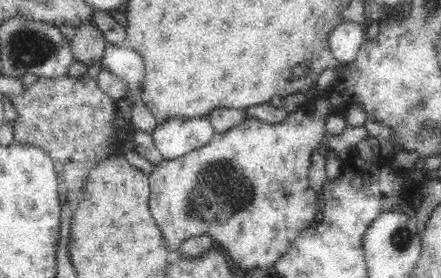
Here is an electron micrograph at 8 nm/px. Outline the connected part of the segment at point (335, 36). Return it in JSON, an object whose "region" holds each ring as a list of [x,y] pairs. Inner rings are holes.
{"region":[[[343,21],[332,30],[328,37],[329,48],[339,65],[356,61],[360,45],[367,39],[365,28],[359,22]]]}

